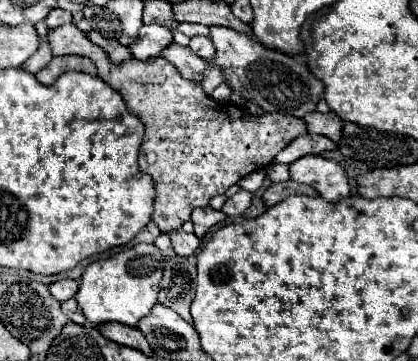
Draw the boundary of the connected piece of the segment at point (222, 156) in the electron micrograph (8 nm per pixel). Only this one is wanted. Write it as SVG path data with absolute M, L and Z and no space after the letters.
M73 24L49 30L49 44L53 56L79 54L91 58L99 70L99 78L121 92L127 110L145 124L139 168L153 178L155 210L151 220L161 232L179 230L183 222L191 218L193 208L209 206L215 194L225 194L225 190L243 176L269 166L289 140L307 132L307 124L289 114L273 112L253 116L231 102L221 106L203 92L199 82L185 80L179 70L161 56L149 60L131 58L115 64L105 50L93 44Z

